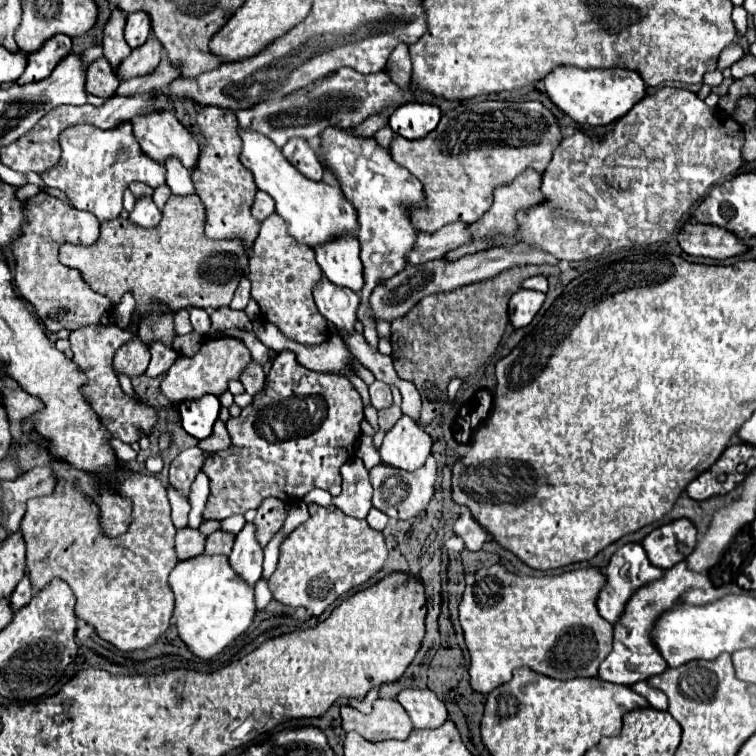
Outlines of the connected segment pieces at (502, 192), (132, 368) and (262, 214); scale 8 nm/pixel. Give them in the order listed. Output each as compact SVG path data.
M533 168L525 170L525 172L523 172L521 176L517 176L511 184L499 186L499 188L495 190L495 202L493 202L493 206L483 214L481 220L477 220L475 224L471 224L471 234L473 234L475 242L469 244L469 246L461 246L461 248L449 252L449 254L447 254L447 260L457 260L457 258L461 258L461 256L465 256L465 254L479 252L479 250L487 250L487 248L489 248L487 238L489 238L489 234L493 234L493 232L503 232L503 234L511 236L511 234L515 232L515 228L517 228L515 212L521 210L521 208L529 208L529 206L533 206L533 204L537 204L537 202L543 200L543 194L541 194L539 186L541 186L541 174L537 174Z
M139 338L121 346L113 360L115 372L125 374L129 378L143 374L147 370L147 364L149 364L149 350L147 350L147 344L143 344Z
M259 190L257 196L255 196L255 202L251 206L251 212L253 212L253 216L255 216L257 222L263 222L267 216L271 216L275 212L275 204L273 204L271 196L267 196L265 192Z

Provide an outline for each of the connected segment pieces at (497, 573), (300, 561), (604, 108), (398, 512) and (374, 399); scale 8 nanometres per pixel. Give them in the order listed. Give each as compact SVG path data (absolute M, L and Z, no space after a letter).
M503 564L481 568L475 574L475 582L463 592L459 620L463 626L465 642L471 652L471 686L481 694L489 694L503 682L511 680L515 668L529 666L531 670L551 678L593 678L599 664L613 648L613 626L601 620L597 612L597 592L605 586L605 574L601 568L581 568L563 572L557 576L519 576L507 572Z
M311 504L309 514L309 520L295 528L281 544L279 564L269 578L269 588L275 600L295 608L303 606L313 616L319 616L341 594L361 586L381 570L387 558L387 548L383 532L371 530L367 520L357 520L345 516L339 508L323 508L319 504Z
M559 66L543 80L545 92L549 98L569 114L581 126L607 126L613 120L625 116L643 96L645 96L645 82L637 70L627 68L607 68L607 70L583 70L573 66Z
M429 456L425 466L413 472L401 472L397 468L387 468L385 464L377 464L371 468L371 482L373 482L373 506L385 512L387 516L409 520L415 518L435 496L435 482L437 482L437 460Z
M375 380L375 382L369 386L369 394L371 394L371 404L373 404L377 410L393 404L393 402L391 402L391 388L389 388L389 384L385 384L385 382Z

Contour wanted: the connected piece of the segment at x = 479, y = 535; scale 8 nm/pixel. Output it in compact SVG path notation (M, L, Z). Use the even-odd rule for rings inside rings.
M465 508L461 512L461 516L457 518L457 522L455 522L455 534L465 540L465 548L471 550L471 552L481 550L483 544L489 538L489 534L485 532L485 528L481 528L481 524L477 524L477 520L473 520L469 508Z

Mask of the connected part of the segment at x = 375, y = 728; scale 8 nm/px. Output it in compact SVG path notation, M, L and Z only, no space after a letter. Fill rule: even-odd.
M393 698L375 700L369 714L359 712L353 706L341 706L341 718L345 732L355 730L371 742L387 738L405 740L405 736L409 736L409 732L413 730L409 714Z

